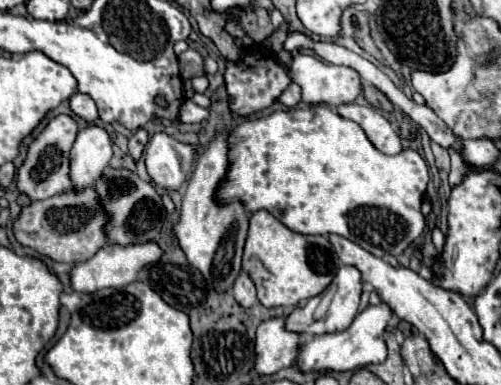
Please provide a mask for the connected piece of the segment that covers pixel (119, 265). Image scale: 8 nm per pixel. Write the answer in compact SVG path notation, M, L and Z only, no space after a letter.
M155 241L133 243L131 247L119 247L117 243L109 243L109 245L101 247L89 261L77 263L71 269L73 289L81 291L81 293L93 293L93 291L107 289L107 287L123 287L127 283L133 283L137 279L141 267L147 267L147 263L155 263L155 259L159 259L159 255L163 255L163 251L159 251L159 245Z

